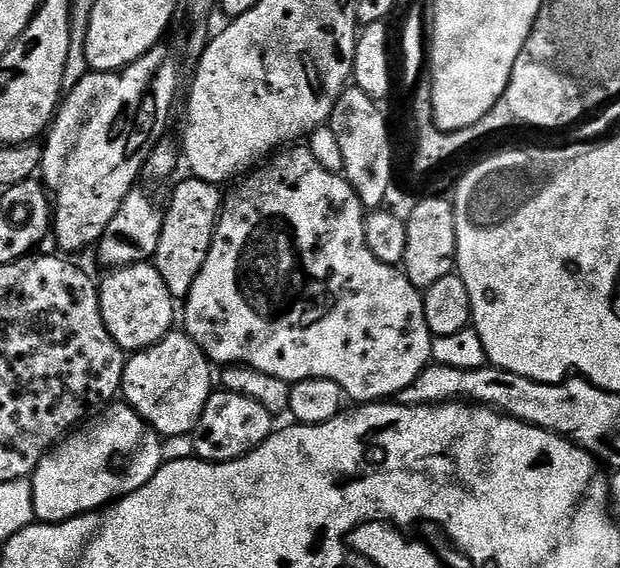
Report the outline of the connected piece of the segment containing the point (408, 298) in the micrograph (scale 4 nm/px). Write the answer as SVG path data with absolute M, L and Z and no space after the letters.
M297 148L282 149L276 156L258 165L248 176L242 177L232 187L234 190L230 194L224 195L221 217L217 220L217 231L207 252L207 260L199 276L195 276L195 284L191 284L189 297L183 302L185 306L183 329L191 336L191 340L195 340L195 344L199 344L199 348L208 356L210 363L221 362L222 367L238 364L250 366L267 372L269 376L279 376L279 380L290 384L312 378L335 380L342 395L346 399L354 398L354 403L357 404L376 404L382 400L392 399L400 395L402 390L408 388L424 372L433 357L434 337L427 328L427 316L423 316L422 291L413 287L411 280L407 280L405 273L398 267L375 260L371 248L367 248L365 239L367 210L361 205L361 197L353 191L353 185L341 174L327 172L327 168L323 168L323 164L315 160L315 156L308 148L293 149Z

